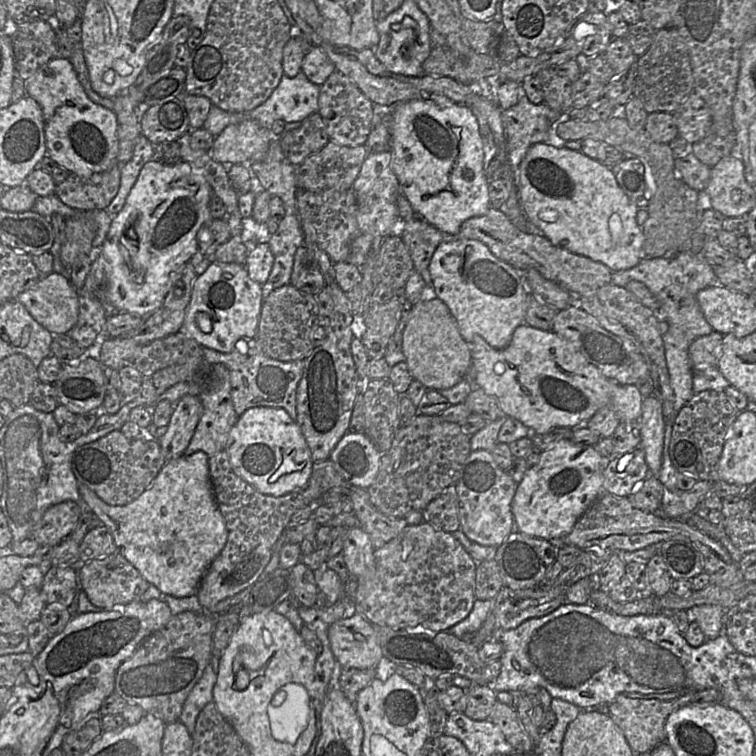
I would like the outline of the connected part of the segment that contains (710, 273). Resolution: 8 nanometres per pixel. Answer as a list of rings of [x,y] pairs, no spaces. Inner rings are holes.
[[[690,249],[682,250],[670,257],[644,257],[633,268],[614,271],[611,283],[625,287],[630,281],[644,283],[659,302],[659,308],[665,312],[668,331],[662,336],[670,384],[674,392],[674,410],[678,411],[693,397],[692,364],[689,358],[689,346],[698,337],[714,332],[706,321],[699,303],[697,293],[709,286],[717,285],[713,267],[702,253]]]

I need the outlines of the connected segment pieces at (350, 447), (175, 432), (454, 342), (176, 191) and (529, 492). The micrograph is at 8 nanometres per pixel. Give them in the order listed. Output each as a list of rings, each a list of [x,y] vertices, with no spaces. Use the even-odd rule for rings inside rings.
[[[347,432],[332,450],[329,460],[351,486],[368,489],[378,475],[381,456],[365,433]]]
[[[186,395],[175,404],[166,432],[158,441],[166,461],[184,455],[202,413],[203,405],[197,396]]]
[[[437,297],[419,301],[412,306],[403,333],[403,353],[412,377],[428,390],[451,388],[465,379],[472,368],[469,345],[461,336],[449,308]]]
[[[154,160],[147,162],[142,167],[138,179],[126,199],[124,207],[118,214],[112,215],[113,219],[110,229],[102,245],[102,255],[104,259],[104,294],[106,299],[120,310],[121,313],[135,313],[142,316],[150,316],[163,305],[166,296],[178,280],[180,272],[199,249],[199,231],[211,223],[210,200],[212,193],[212,188],[206,179],[195,167],[187,162],[180,161],[178,163],[165,163],[162,160]],[[130,227],[134,228],[138,241],[138,251],[134,259],[131,259],[127,247],[124,247],[120,242],[121,236],[126,233],[127,229]]]
[[[560,440],[541,452],[540,460],[531,466],[518,483],[512,501],[515,529],[532,537],[555,542],[558,547],[562,539],[573,529],[578,519],[603,494],[604,470],[609,459],[601,456],[593,446],[576,444],[571,440]]]

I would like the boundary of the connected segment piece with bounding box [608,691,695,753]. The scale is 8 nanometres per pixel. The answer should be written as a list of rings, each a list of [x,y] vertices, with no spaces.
[[[668,692],[645,699],[619,694],[608,704],[608,715],[621,730],[634,753],[650,753],[656,746],[666,742],[665,725],[668,716],[675,710],[694,702],[695,693]]]

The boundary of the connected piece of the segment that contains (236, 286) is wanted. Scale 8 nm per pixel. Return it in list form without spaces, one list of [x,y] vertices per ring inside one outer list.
[[[211,263],[193,283],[181,330],[202,347],[230,353],[235,350],[238,340],[248,341],[256,336],[263,300],[262,285],[249,277],[245,266],[237,263]]]

